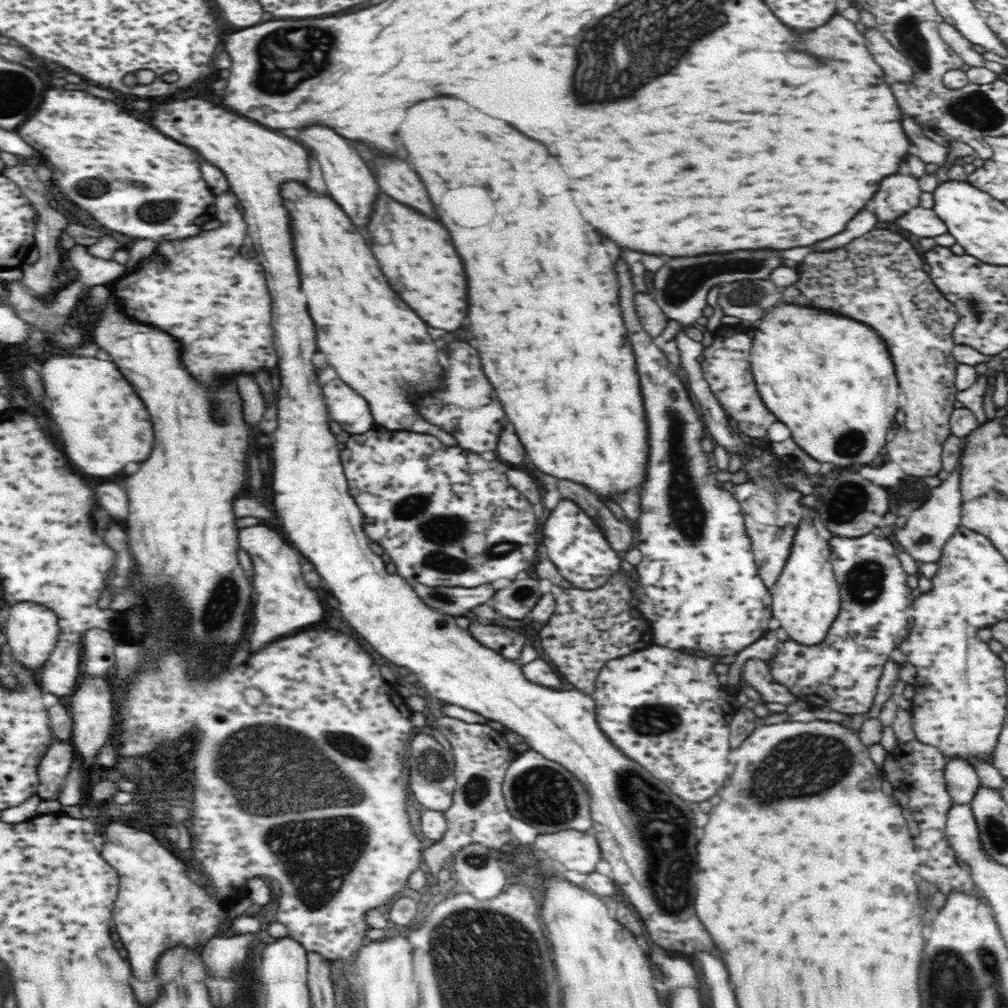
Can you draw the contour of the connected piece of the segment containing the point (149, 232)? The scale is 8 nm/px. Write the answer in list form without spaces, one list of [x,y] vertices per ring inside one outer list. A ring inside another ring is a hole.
[[[54,88],[54,90],[46,92],[40,108],[26,122],[22,122],[18,126],[18,134],[30,146],[34,146],[36,152],[50,164],[54,186],[58,190],[62,190],[64,200],[76,204],[82,210],[92,212],[92,216],[98,218],[98,222],[102,222],[108,230],[122,232],[122,235],[130,234],[136,238],[172,240],[172,238],[194,236],[202,230],[202,226],[206,222],[216,218],[216,206],[214,206],[216,196],[210,192],[206,181],[202,180],[198,156],[188,146],[182,146],[182,144],[174,142],[172,138],[166,138],[164,134],[150,128],[142,120],[120,110],[120,106],[116,106],[116,102],[110,102],[106,98],[96,98],[82,90]],[[118,180],[146,182],[148,190],[138,190],[138,188],[118,182]],[[104,214],[112,214],[112,220],[102,220]]]

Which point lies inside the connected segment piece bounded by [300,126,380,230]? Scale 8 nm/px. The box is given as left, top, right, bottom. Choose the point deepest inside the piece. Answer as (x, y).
(350, 182)

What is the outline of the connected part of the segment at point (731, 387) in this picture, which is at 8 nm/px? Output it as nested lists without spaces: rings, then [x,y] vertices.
[[[721,323],[713,332],[714,342],[703,351],[701,368],[704,378],[709,384],[712,395],[718,405],[724,409],[728,417],[732,417],[740,430],[752,438],[766,436],[770,424],[776,422],[776,416],[764,406],[762,398],[756,392],[756,384],[748,364],[748,356],[752,350],[752,338],[744,332],[742,326]]]

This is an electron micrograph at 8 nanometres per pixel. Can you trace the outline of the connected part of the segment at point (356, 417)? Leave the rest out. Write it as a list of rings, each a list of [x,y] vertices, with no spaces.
[[[332,380],[321,388],[324,398],[328,400],[327,414],[330,420],[338,423],[344,431],[351,435],[360,435],[374,427],[374,420],[368,408],[368,402],[360,394],[356,394],[348,384],[340,380]]]

